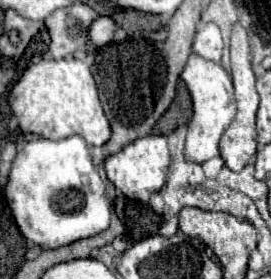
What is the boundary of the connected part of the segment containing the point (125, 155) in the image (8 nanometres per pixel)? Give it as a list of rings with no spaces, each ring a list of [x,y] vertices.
[[[171,133],[167,135],[147,135],[147,137],[141,137],[141,139],[133,141],[133,143],[129,143],[119,153],[107,157],[105,171],[107,171],[109,181],[117,187],[117,191],[121,191],[129,199],[147,201],[149,203],[151,193],[159,191],[165,185],[165,179],[167,179],[169,161],[171,161],[171,155],[169,155],[169,147],[171,147],[169,135]]]

